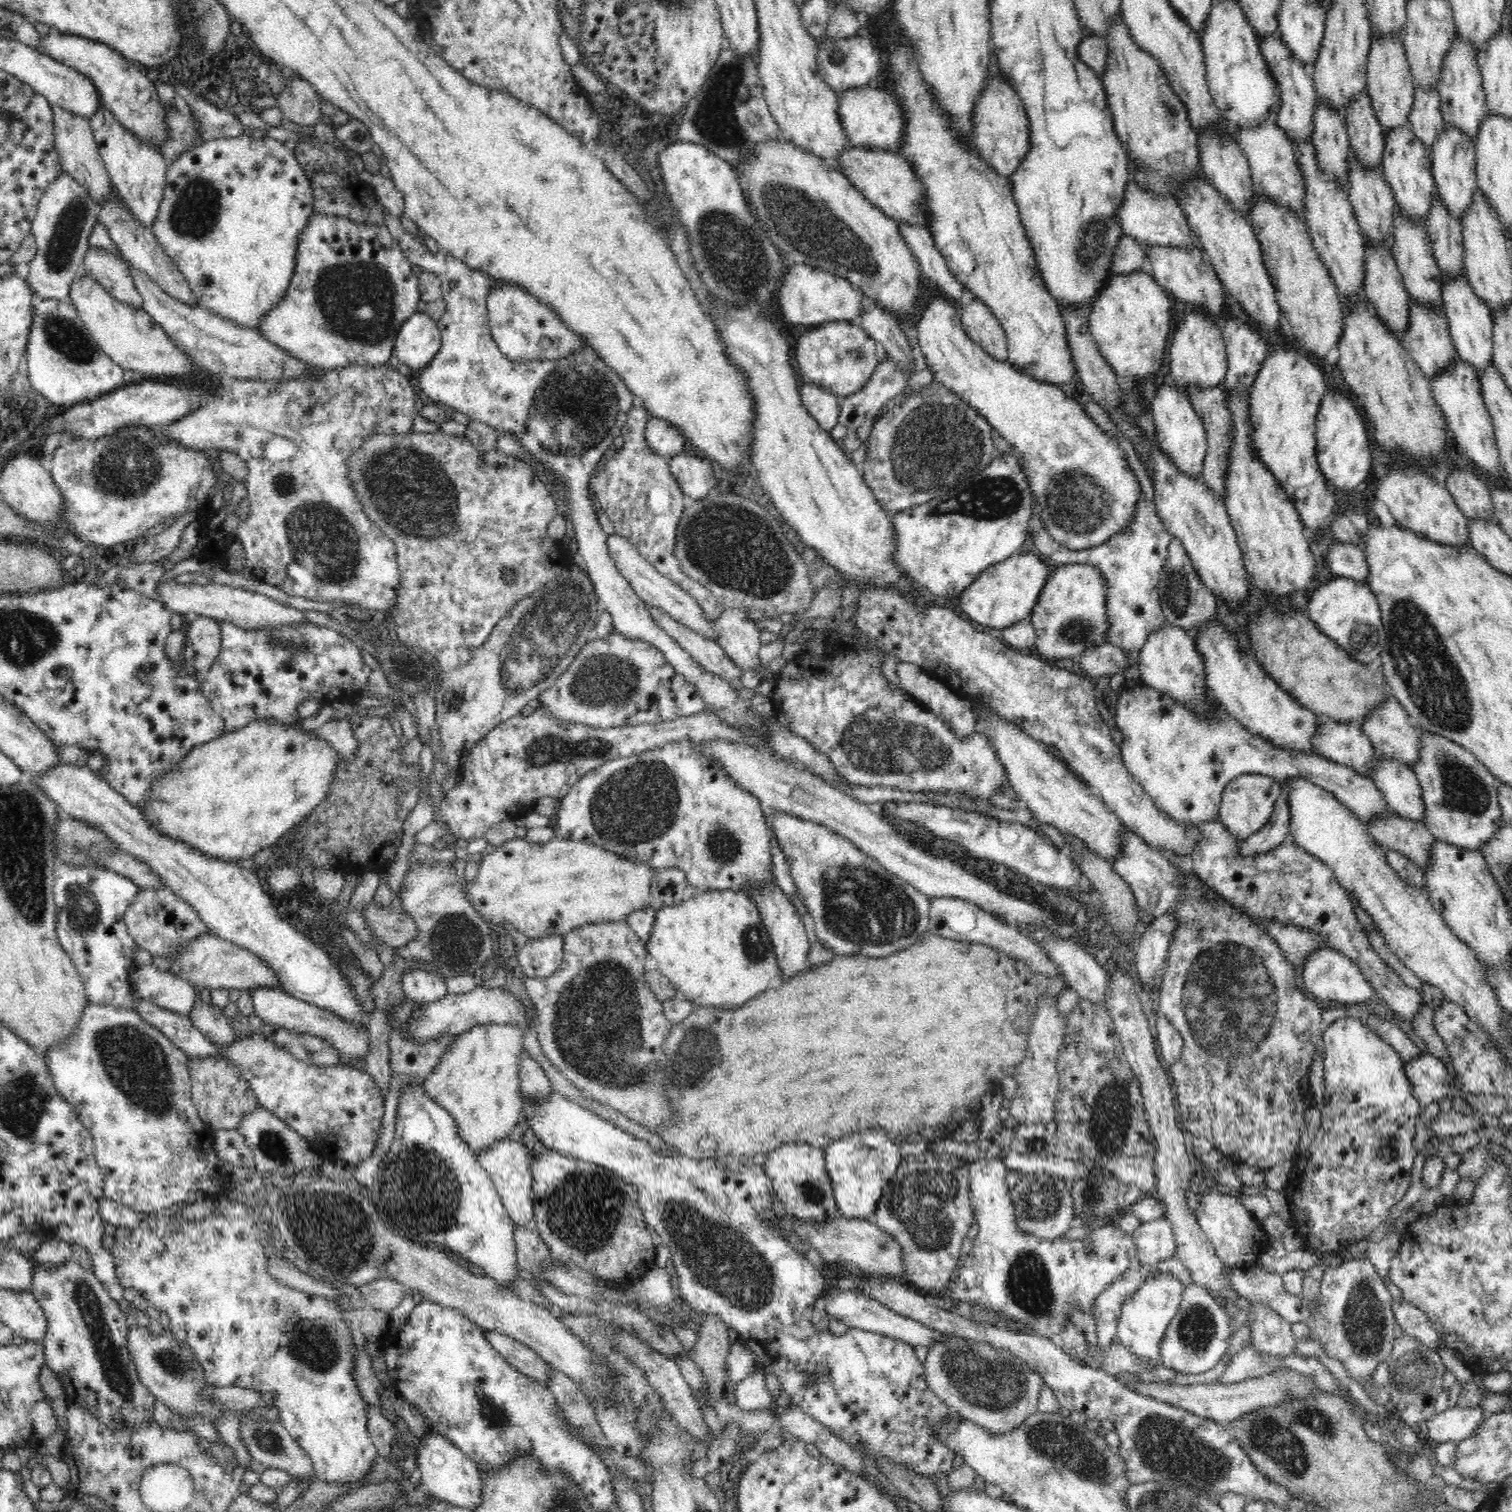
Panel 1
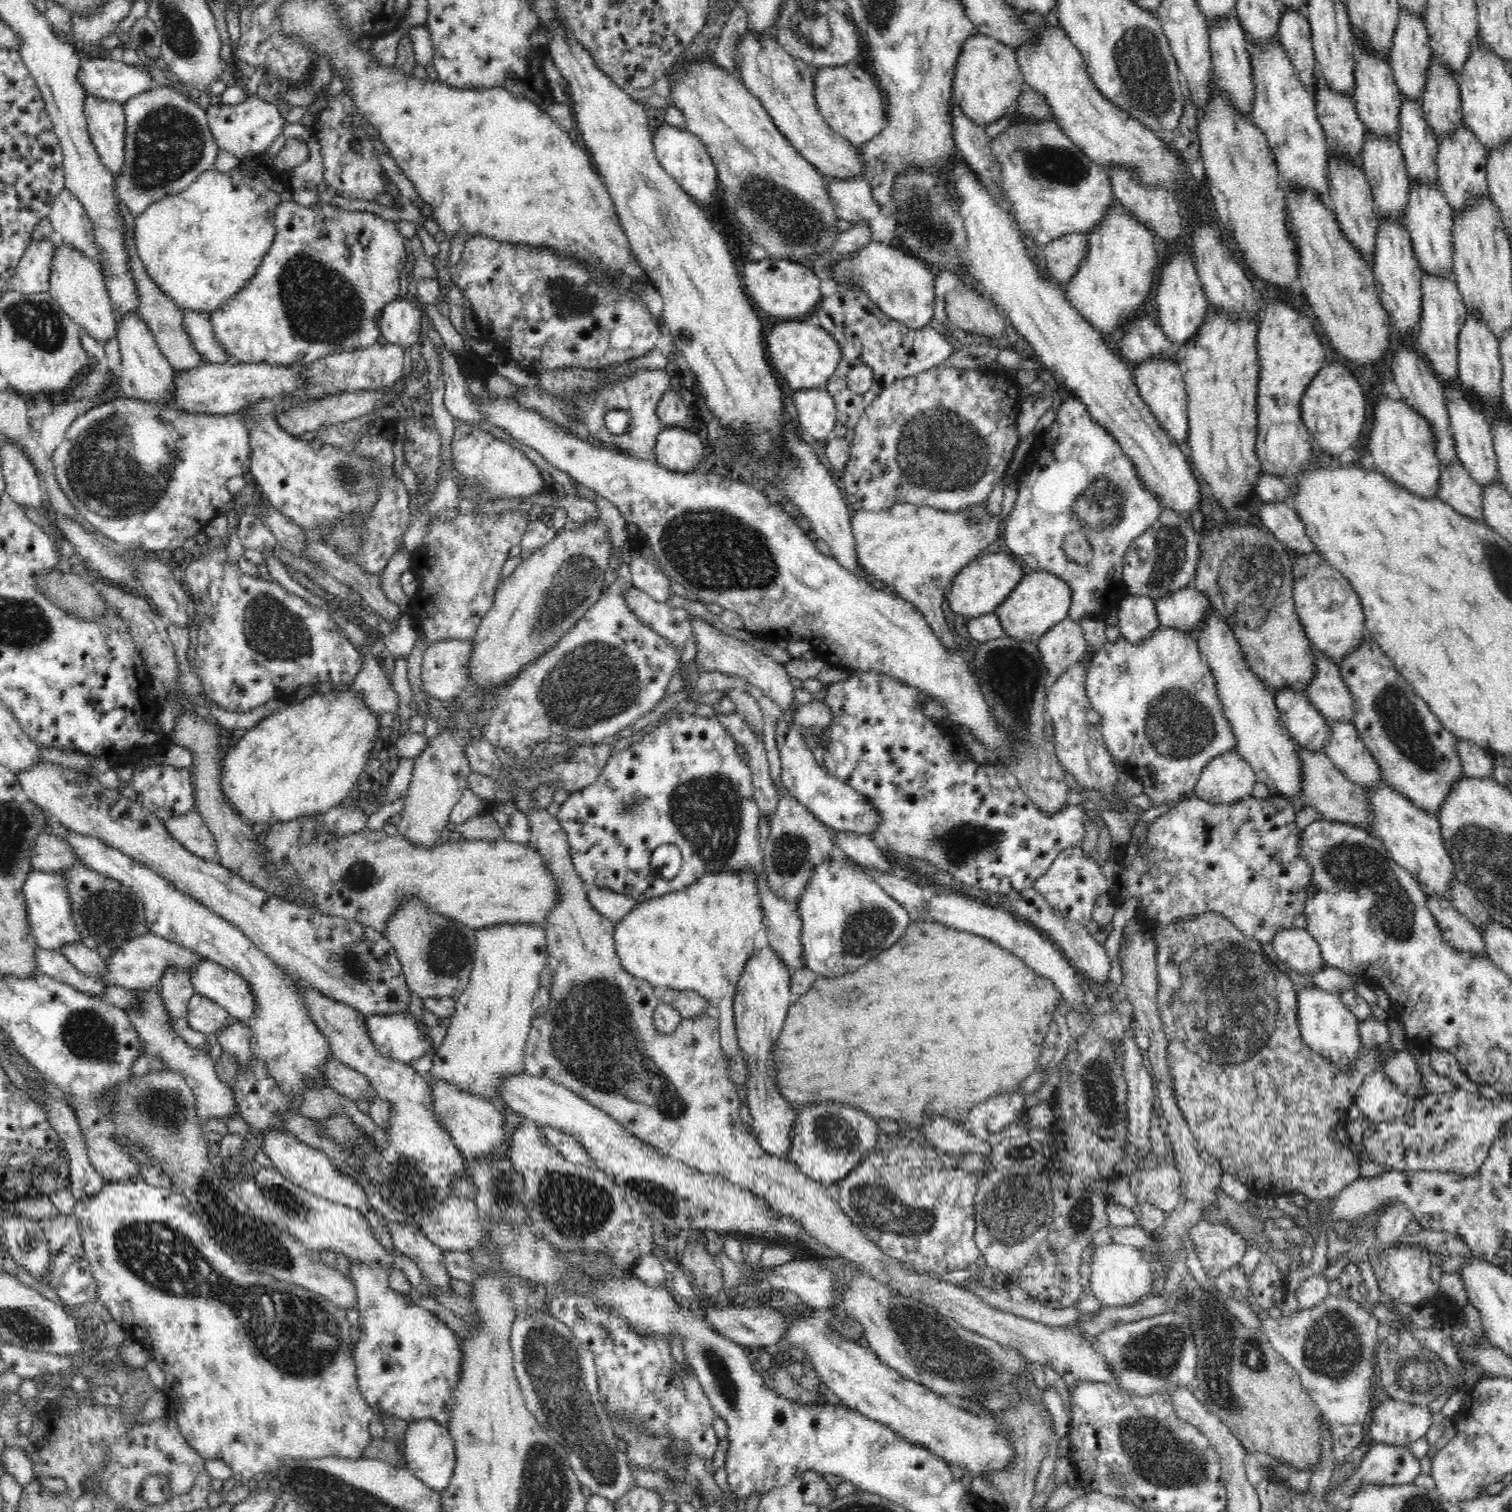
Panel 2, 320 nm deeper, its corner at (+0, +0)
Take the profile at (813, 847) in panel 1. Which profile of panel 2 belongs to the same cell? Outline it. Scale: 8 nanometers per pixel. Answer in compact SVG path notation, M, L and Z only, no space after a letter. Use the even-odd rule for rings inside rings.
M832 856L820 862L813 871L812 879L798 908L803 925L800 940L805 958L804 966L818 974L818 977L834 978L834 976L844 976L848 972L854 972L858 966L878 956L878 952L890 948L912 923L909 912L884 892L882 887L876 885L866 871L862 871L853 861L833 860Z

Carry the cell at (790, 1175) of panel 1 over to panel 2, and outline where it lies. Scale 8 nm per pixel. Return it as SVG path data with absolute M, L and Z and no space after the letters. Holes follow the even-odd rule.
M769 945L765 946L746 963L742 976L737 982L733 1006L738 1046L743 1052L743 1061L749 1078L745 1089L747 1106L753 1118L752 1130L766 1152L770 1155L786 1157L788 1161L790 1161L789 1150L797 1111L776 1088L772 1048L782 1032L788 1009L792 1005L791 976L780 957Z

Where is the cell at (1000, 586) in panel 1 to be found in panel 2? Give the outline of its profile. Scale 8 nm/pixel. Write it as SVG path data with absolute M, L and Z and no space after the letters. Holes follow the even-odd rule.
M1008 552L980 554L966 564L952 579L946 600L949 602L953 614L962 614L971 618L992 613L1013 591L1013 588L1024 575L1020 561Z

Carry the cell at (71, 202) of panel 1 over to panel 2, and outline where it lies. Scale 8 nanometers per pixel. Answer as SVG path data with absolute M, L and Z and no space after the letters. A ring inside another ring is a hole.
M54 235L30 243L18 263L16 272L6 285L8 290L28 295L49 290L51 260L57 247L53 237Z

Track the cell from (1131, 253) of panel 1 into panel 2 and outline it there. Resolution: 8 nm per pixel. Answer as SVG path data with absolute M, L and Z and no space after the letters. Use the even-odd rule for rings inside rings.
M1070 233L1054 239L1043 254L1047 274L1057 284L1065 285L1078 270L1080 261L1086 256L1087 242L1082 233Z

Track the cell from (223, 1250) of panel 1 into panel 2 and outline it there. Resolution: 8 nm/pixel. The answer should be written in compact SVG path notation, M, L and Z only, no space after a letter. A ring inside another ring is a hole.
M140 1177L117 1181L105 1180L97 1193L76 1201L73 1216L81 1228L83 1247L98 1285L98 1300L106 1306L116 1323L129 1329L134 1341L152 1351L156 1364L166 1375L162 1390L168 1397L169 1413L177 1421L183 1434L182 1439L186 1439L200 1456L204 1459L223 1460L240 1482L247 1482L250 1478L266 1479L280 1468L280 1462L288 1458L310 1460L333 1456L356 1460L365 1456L367 1446L374 1439L369 1432L369 1426L376 1417L376 1410L363 1400L358 1387L358 1374L353 1356L355 1344L352 1344L350 1339L351 1326L346 1319L347 1310L332 1304L315 1292L278 1280L234 1260L216 1244L190 1201L182 1193L172 1192L170 1187L150 1185Z

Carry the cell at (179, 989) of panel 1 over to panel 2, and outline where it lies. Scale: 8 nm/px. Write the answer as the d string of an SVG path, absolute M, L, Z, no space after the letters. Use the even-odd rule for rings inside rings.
M81 942L66 943L59 948L66 960L73 964L80 972L100 980L107 973L106 958L100 956L96 950L92 950Z

